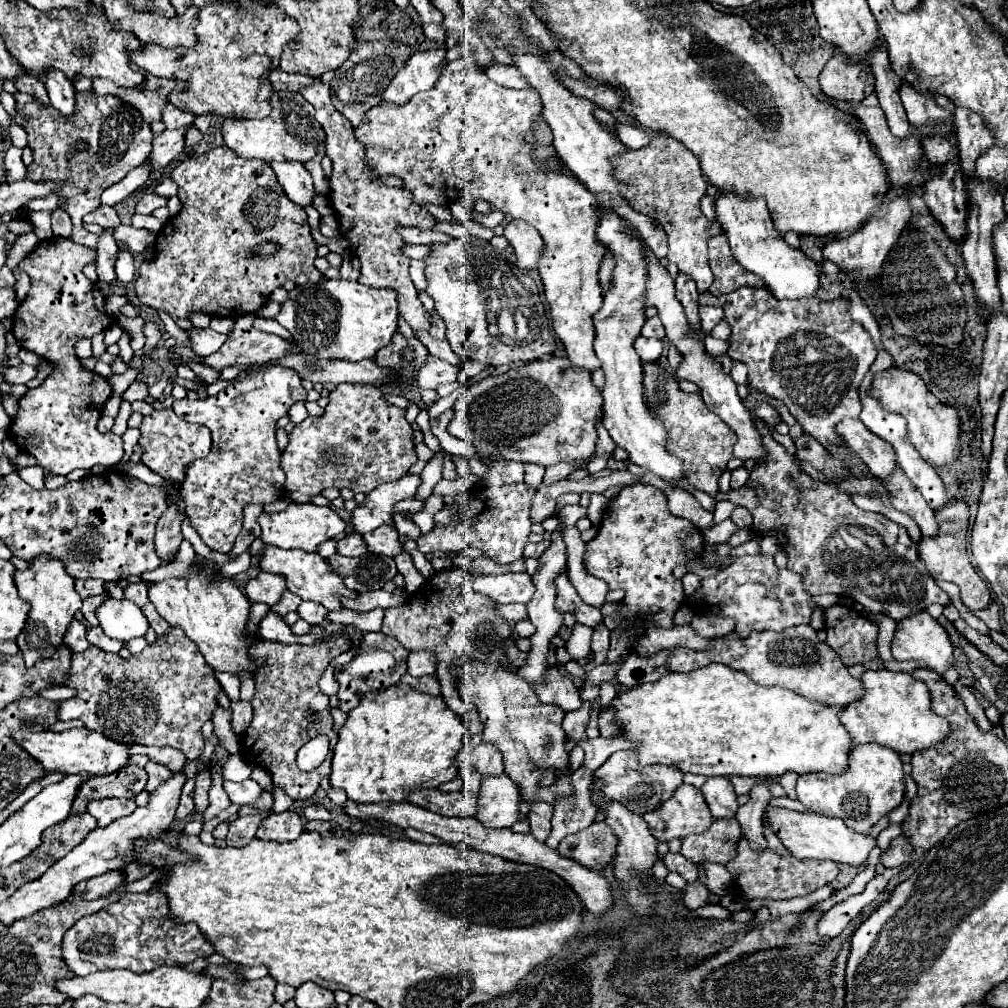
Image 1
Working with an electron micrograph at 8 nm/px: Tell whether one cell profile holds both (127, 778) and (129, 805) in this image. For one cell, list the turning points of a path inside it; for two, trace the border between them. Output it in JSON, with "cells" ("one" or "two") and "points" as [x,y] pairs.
{"cells":"two","points":[[88,813],[88,803],[92,802],[93,800],[104,800],[105,798],[135,799]]}

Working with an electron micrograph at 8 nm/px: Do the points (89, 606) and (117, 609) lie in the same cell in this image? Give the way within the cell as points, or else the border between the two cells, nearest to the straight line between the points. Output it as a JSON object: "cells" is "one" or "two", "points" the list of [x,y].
{"cells":"two","points":[[100,626],[99,620],[96,616],[96,611],[103,604],[103,602],[105,602],[105,600],[108,600],[111,597]]}

